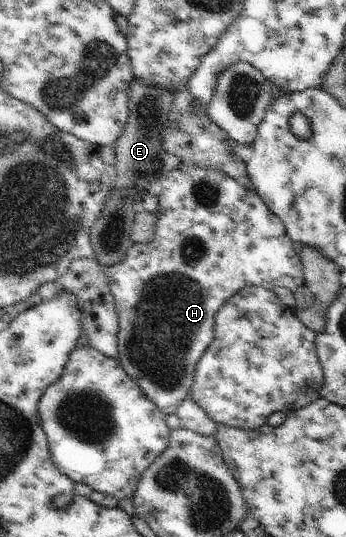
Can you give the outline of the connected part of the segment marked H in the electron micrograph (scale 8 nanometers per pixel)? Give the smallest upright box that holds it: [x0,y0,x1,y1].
[106,162,305,414]

